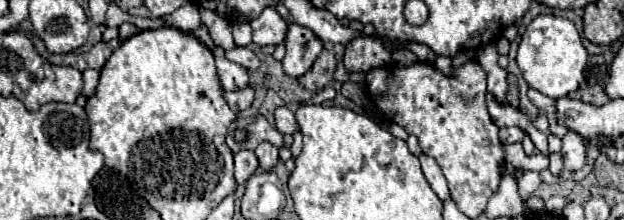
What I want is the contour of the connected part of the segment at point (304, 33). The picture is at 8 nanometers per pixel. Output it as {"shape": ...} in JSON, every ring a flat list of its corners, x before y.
{"shape":[[291,23,285,37,287,53,283,57,283,71,291,77,301,77,313,65,313,61,323,51,323,43,309,33,309,29]]}

